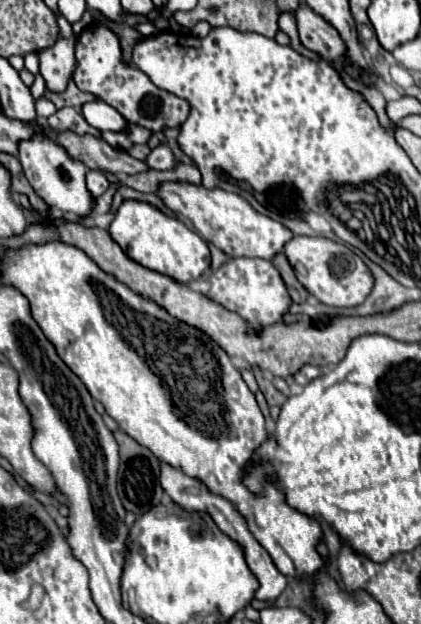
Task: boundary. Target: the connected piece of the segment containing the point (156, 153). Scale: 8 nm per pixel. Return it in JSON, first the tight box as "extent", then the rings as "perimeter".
{"extent":[146,145,178,171],"perimeter":[[[158,145],[148,155],[146,165],[150,169],[156,169],[156,171],[170,171],[170,169],[174,169],[178,165],[178,161],[176,161],[176,155],[172,153],[172,149],[168,145]]]}

